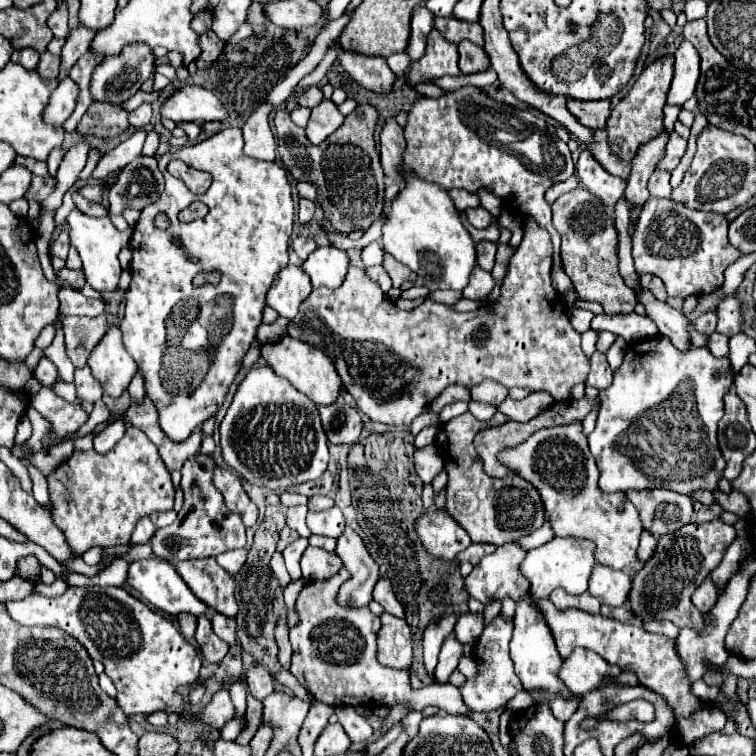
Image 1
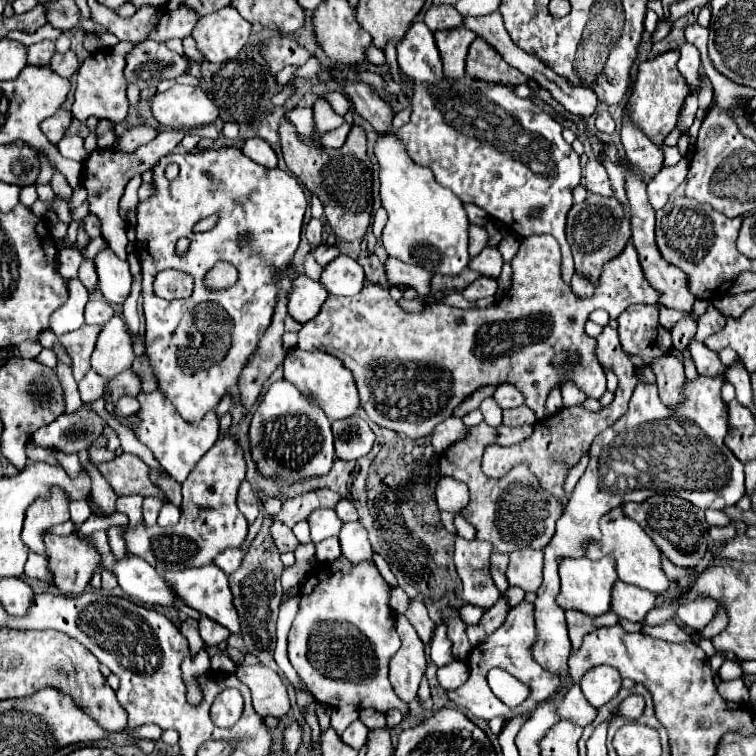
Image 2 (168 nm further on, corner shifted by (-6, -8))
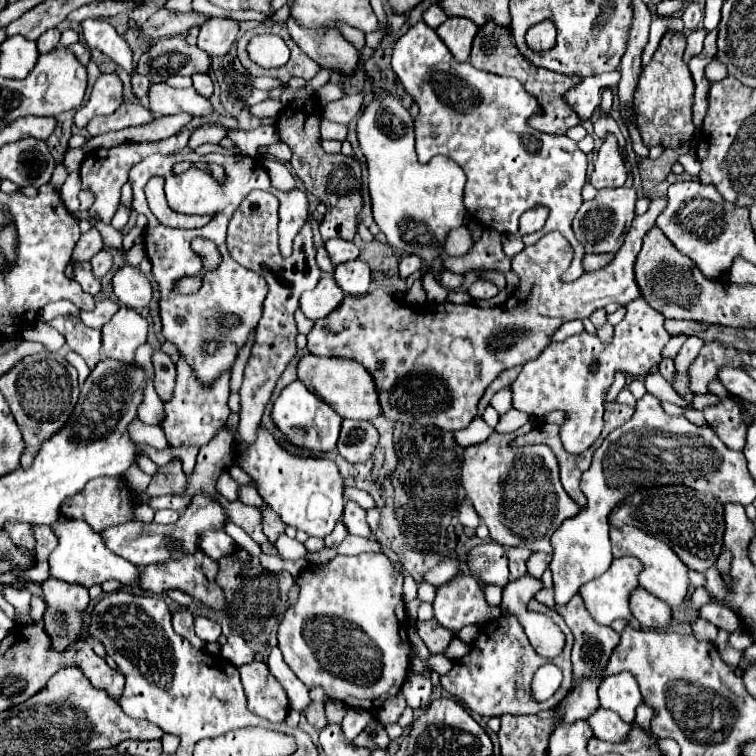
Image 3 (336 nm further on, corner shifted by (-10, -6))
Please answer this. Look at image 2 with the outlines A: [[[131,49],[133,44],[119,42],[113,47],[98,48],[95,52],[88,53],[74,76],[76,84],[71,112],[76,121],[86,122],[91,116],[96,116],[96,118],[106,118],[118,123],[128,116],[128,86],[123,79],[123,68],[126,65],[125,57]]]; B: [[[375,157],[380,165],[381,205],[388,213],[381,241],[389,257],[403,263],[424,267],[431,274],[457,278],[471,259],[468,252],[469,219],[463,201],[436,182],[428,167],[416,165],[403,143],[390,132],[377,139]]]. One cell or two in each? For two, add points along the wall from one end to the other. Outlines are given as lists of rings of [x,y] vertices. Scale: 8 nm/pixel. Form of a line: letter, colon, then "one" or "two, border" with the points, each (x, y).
A: one
B: one

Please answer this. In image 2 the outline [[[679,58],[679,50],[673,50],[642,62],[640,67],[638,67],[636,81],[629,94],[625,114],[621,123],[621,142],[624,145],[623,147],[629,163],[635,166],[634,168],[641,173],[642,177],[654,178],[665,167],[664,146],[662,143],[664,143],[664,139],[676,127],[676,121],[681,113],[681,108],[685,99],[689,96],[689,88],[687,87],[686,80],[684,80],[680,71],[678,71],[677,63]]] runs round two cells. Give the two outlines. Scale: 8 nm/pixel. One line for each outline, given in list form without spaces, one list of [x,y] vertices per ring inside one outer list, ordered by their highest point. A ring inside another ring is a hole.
[[[679,50],[668,51],[656,58],[650,58],[638,67],[634,86],[629,94],[624,117],[632,122],[651,143],[663,148],[664,139],[676,127],[676,121],[687,96],[689,88],[686,80],[678,71],[677,63],[680,58]]]
[[[622,118],[621,142],[626,157],[642,177],[654,178],[665,167],[663,148],[651,143],[632,122]]]

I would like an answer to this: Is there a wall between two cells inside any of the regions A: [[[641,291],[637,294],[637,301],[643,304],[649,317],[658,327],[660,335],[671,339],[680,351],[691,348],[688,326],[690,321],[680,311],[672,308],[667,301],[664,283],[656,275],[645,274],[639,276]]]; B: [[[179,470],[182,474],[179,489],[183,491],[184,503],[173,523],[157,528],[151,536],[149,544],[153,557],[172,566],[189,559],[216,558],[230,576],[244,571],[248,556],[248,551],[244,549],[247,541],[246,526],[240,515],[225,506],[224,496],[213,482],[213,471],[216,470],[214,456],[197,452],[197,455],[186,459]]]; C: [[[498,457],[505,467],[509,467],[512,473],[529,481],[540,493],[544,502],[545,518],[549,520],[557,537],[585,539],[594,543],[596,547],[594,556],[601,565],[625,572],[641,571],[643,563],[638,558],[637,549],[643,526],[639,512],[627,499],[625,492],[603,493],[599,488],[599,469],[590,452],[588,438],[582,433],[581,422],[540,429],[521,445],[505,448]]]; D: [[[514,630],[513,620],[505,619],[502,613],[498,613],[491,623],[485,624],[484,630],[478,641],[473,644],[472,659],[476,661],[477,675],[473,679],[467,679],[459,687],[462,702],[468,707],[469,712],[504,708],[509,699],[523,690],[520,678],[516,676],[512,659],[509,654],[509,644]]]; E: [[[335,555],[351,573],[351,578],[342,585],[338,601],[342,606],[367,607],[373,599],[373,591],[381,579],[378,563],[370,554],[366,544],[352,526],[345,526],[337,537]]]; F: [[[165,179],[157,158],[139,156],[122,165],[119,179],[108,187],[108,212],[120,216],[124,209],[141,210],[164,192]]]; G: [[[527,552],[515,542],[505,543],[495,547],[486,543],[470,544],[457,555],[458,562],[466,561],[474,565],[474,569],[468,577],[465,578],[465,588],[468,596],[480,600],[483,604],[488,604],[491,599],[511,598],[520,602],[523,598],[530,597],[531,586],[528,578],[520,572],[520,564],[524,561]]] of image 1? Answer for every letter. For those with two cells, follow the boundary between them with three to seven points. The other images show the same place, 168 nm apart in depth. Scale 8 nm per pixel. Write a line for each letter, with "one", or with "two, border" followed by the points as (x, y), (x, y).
A: two, border (641, 288), (645, 287), (655, 298), (664, 302)
B: two, border (243, 548), (232, 548), (220, 552), (216, 557)
C: one
D: one
E: one
F: one
G: two, border (497, 548), (486, 554), (474, 567)

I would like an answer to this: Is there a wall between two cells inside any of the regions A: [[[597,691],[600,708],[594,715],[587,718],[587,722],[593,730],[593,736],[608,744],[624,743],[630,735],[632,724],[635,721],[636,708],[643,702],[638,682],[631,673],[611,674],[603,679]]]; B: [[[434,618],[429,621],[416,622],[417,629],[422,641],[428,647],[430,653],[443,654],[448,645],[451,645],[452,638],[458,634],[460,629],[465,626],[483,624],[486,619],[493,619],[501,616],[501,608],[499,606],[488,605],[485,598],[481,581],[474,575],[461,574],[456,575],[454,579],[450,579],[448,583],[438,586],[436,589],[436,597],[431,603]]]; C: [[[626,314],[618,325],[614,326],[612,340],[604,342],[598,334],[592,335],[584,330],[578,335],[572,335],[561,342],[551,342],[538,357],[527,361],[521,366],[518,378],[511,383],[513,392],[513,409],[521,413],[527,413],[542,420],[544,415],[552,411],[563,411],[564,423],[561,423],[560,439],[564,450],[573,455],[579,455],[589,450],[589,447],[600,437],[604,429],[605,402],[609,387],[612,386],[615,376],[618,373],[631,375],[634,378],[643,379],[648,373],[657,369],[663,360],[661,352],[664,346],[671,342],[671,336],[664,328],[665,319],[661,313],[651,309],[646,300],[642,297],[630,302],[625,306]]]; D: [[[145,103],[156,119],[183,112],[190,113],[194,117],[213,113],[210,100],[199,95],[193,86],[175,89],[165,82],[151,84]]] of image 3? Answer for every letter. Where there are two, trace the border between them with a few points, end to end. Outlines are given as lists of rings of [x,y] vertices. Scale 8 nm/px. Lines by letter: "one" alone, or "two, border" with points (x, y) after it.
A: two, border (600, 708), (614, 711), (625, 722), (631, 724)
B: two, border (434, 617), (439, 624), (449, 627), (455, 633)
C: one
D: one

